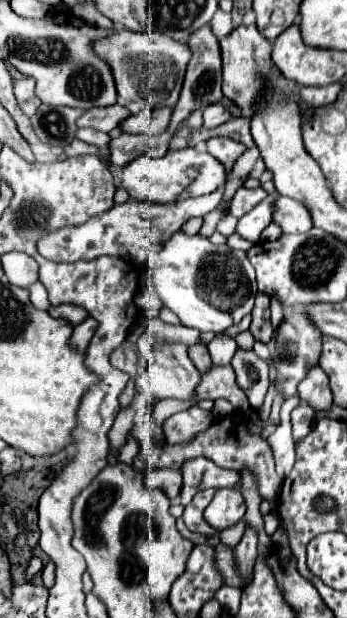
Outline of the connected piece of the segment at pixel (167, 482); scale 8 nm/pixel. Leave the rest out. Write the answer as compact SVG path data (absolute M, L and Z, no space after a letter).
M149 470L145 474L145 482L149 488L159 488L163 494L167 494L169 500L179 498L179 490L183 488L181 474L175 470Z

